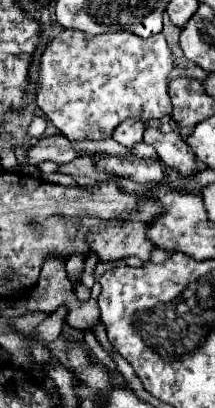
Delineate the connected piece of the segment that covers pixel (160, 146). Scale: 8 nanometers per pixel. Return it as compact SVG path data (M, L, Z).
M146 127L144 131L144 143L152 145L158 153L158 157L172 169L180 171L182 175L192 175L196 173L196 163L194 163L194 153L192 149L180 139L176 131L162 133L156 127Z

